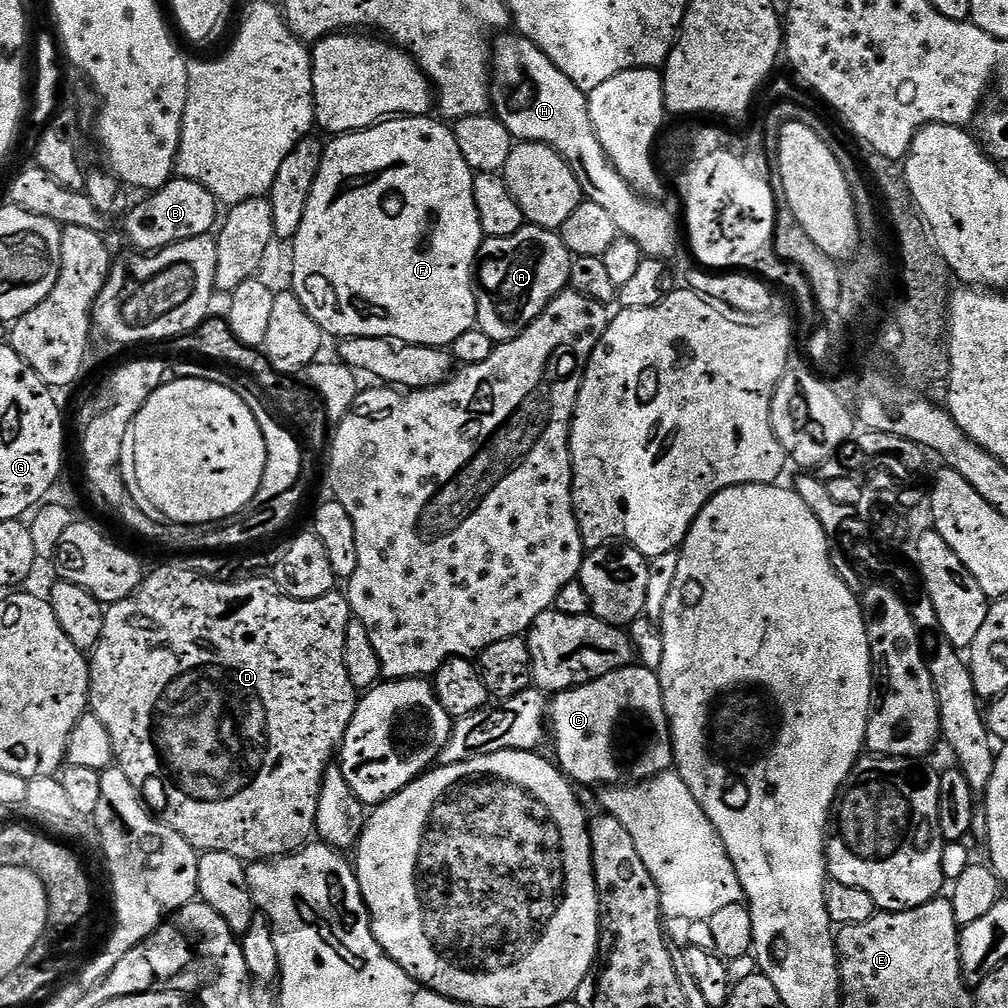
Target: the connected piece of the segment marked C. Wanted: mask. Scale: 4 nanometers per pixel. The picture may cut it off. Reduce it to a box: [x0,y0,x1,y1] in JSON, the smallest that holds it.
[550,668,674,785]

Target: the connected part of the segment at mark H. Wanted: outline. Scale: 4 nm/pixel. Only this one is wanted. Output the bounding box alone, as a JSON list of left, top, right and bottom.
[490,34,676,258]

